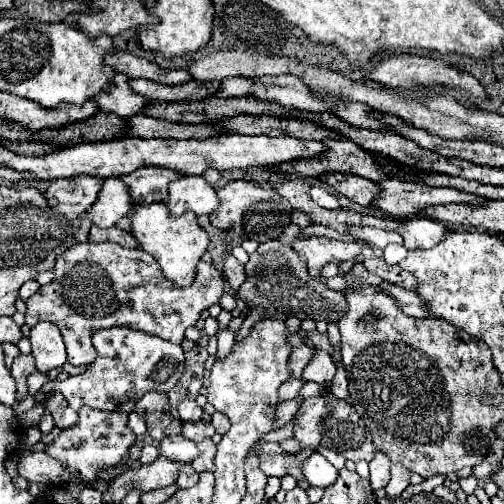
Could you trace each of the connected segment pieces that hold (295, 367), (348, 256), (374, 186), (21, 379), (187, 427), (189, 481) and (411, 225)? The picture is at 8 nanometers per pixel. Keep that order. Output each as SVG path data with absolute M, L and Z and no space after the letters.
M289 334L287 336L287 342L291 344L291 360L289 360L291 374L293 374L293 378L301 378L305 366L315 356L315 348L309 348L299 334Z
M313 236L311 240L295 240L291 246L295 246L295 251L301 255L301 258L307 262L309 274L311 276L319 276L321 268L329 262L329 260L355 260L361 250L365 246L369 246L367 242L357 242L357 240L329 240L329 238L317 238Z
M327 174L321 178L325 184L329 184L335 192L351 198L353 202L369 208L373 204L373 200L379 198L379 184L371 182L367 178L361 176L347 176L347 174Z
M21 354L15 358L13 366L11 366L11 376L15 378L17 382L17 396L19 400L23 400L27 396L27 376L33 374L37 368L35 368L35 358L31 354Z
M203 420L199 422L183 422L183 432L181 432L185 438L193 440L193 442L199 442L203 438L211 438L215 434L215 428L213 424L207 424Z
M185 464L185 466L181 468L181 472L179 472L179 480L177 480L179 488L189 488L189 486L193 486L195 482L197 482L197 472L195 472L189 464Z
M417 216L405 222L405 226L399 230L399 234L405 240L407 250L417 250L417 248L433 248L439 244L439 240L445 238L447 228L433 218L427 216Z

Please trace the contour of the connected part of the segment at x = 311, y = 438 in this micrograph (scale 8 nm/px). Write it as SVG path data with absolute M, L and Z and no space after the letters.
M313 396L307 398L295 418L297 418L297 426L295 426L295 438L299 440L301 448L313 448L317 450L319 442L321 442L321 422L329 412L329 404L327 398L323 396Z

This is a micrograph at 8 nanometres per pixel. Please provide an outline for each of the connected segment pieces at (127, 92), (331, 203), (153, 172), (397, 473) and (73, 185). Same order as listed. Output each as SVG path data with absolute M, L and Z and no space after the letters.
M115 74L109 82L109 90L101 92L99 96L93 98L93 102L99 106L99 110L103 112L113 112L121 118L129 118L137 112L141 112L141 108L147 104L145 96L135 94L129 84L127 84L127 76Z
M313 186L311 192L309 192L309 196L311 196L311 200L317 200L317 204L319 204L321 208L327 208L327 210L339 210L339 208L341 208L337 196L333 196L331 192L327 192L325 188Z
M151 166L151 168L139 168L127 176L121 176L127 180L127 186L131 188L131 200L133 204L151 204L151 202L165 202L169 196L169 182L179 180L183 176L177 170L163 168L163 166Z
M393 464L391 468L393 468L393 472L391 472L391 480L389 480L389 484L385 486L385 490L387 490L387 498L399 498L401 492L409 486L411 470L403 468L401 464Z
M87 174L73 176L67 180L51 182L51 186L45 190L45 196L51 208L65 214L67 218L75 218L87 212L91 204L95 204L101 184L103 182L95 176L87 176Z

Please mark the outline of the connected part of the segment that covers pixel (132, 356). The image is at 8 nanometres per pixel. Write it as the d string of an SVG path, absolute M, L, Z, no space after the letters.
M107 328L93 334L93 346L97 350L97 358L83 374L69 376L65 382L48 382L35 395L36 401L42 402L51 391L63 392L73 410L89 406L97 410L131 412L143 394L169 392L183 376L183 348L163 338L131 328Z

